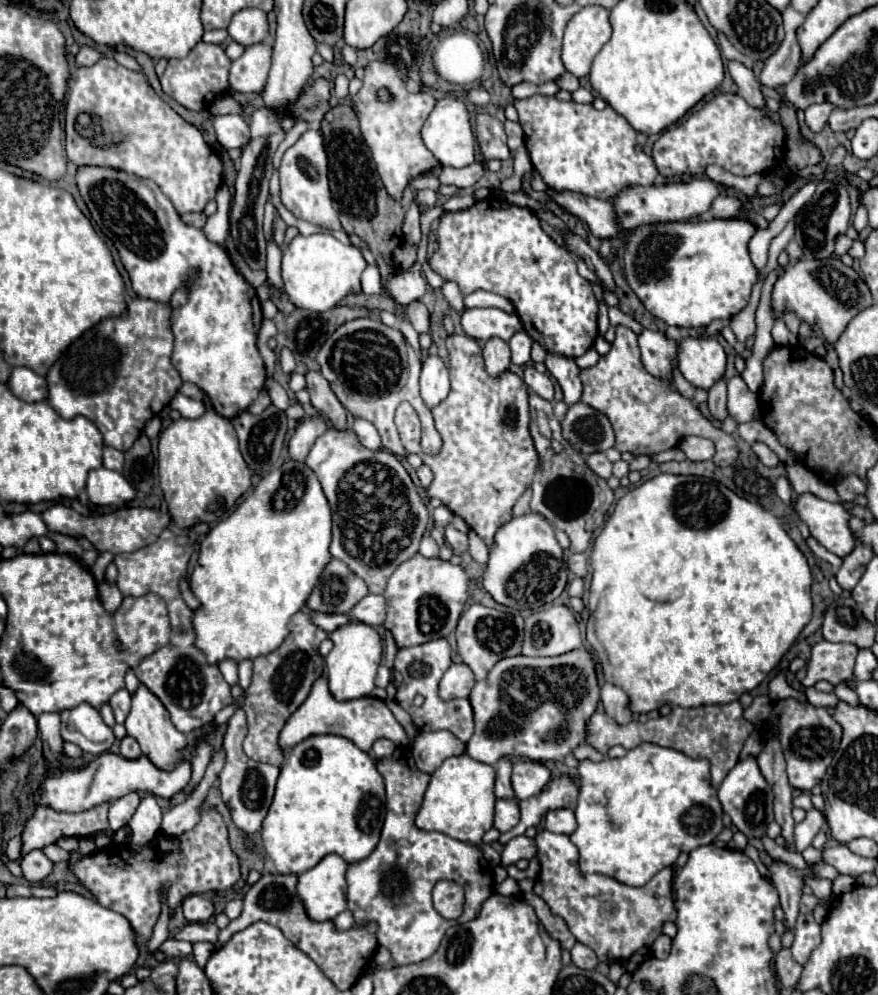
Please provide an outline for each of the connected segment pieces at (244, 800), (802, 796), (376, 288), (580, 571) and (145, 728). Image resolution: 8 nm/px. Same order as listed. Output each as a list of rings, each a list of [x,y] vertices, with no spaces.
[[[238,706],[236,712],[230,716],[230,720],[226,722],[226,732],[222,738],[222,746],[228,754],[226,758],[226,766],[220,772],[220,792],[222,792],[222,800],[226,802],[228,810],[232,810],[232,820],[234,824],[246,832],[246,834],[254,834],[256,830],[260,830],[262,820],[272,804],[272,796],[274,796],[274,786],[278,780],[280,770],[276,766],[270,764],[260,764],[250,760],[243,751],[243,742],[247,735],[247,719],[244,714],[244,708]]]
[[[798,792],[796,796],[794,796],[794,800],[792,800],[792,806],[794,808],[802,808],[802,810],[812,810],[814,806],[812,806],[812,800],[810,800],[810,792]]]
[[[368,266],[362,274],[362,290],[364,294],[380,294],[380,296],[390,296],[390,292],[382,286],[382,280],[380,280],[380,272],[376,266]]]
[[[572,554],[572,556],[568,558],[568,568],[570,568],[576,576],[584,578],[584,576],[588,574],[588,556],[586,556],[586,554]]]
[[[140,686],[138,692],[132,696],[132,710],[130,710],[124,726],[126,726],[126,732],[130,736],[134,736],[134,740],[138,740],[142,754],[146,754],[148,760],[156,768],[170,772],[170,770],[178,768],[178,764],[184,760],[186,748],[188,748],[186,736],[174,728],[164,704],[146,686]]]

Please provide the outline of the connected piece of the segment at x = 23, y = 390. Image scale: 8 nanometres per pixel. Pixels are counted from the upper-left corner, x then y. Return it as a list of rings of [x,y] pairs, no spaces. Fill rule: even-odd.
[[[12,368],[8,388],[24,402],[46,400],[46,378],[34,374],[30,368]]]

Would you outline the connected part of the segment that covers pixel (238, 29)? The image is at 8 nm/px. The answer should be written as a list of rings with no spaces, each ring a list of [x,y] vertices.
[[[244,8],[242,12],[234,14],[228,34],[232,40],[236,40],[242,46],[252,46],[258,42],[264,42],[268,34],[268,20],[266,12],[258,8]]]

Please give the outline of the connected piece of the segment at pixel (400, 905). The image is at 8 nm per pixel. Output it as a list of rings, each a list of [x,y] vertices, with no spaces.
[[[398,746],[392,756],[378,758],[378,772],[386,782],[386,820],[380,842],[370,856],[350,864],[346,872],[348,908],[354,914],[354,924],[362,926],[376,922],[378,944],[392,952],[396,964],[412,964],[430,958],[450,920],[436,914],[432,906],[432,888],[438,880],[454,880],[466,892],[466,922],[476,918],[480,904],[492,896],[492,866],[474,844],[454,840],[440,832],[416,828],[414,818],[422,806],[430,774],[416,768],[408,746]]]

